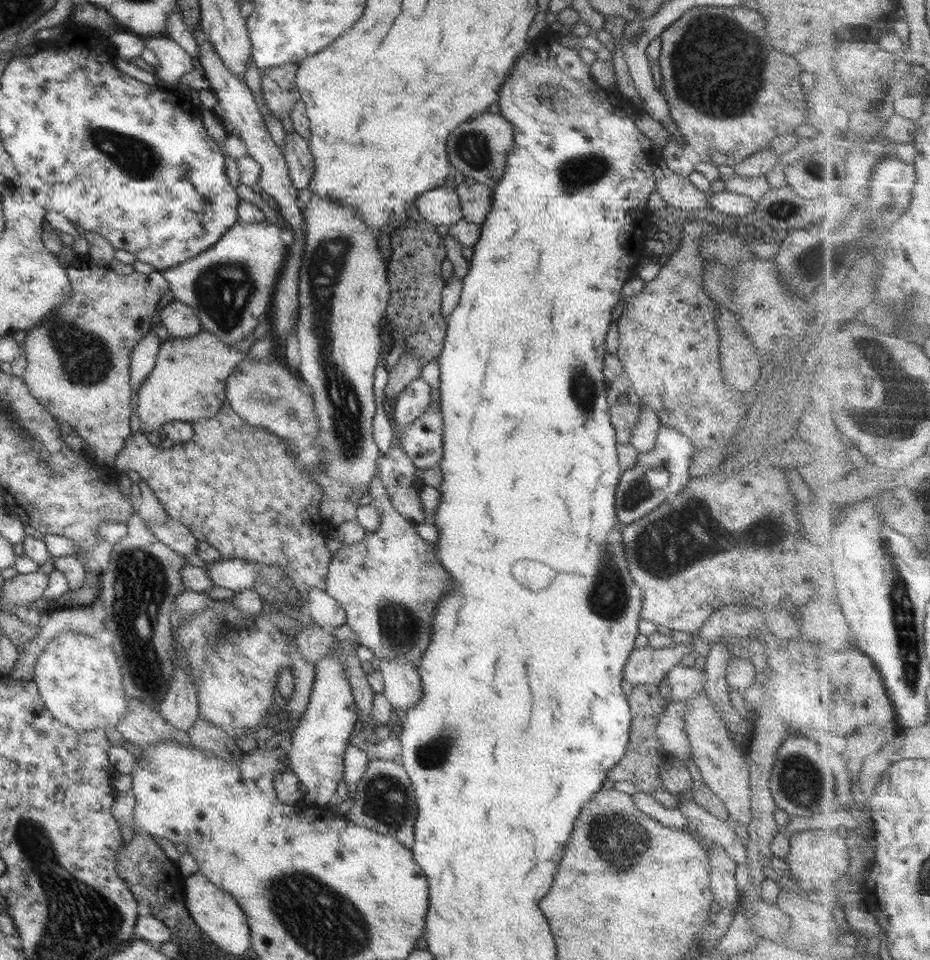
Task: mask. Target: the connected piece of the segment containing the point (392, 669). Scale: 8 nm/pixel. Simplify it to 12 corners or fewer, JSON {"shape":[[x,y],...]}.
{"shape":[[382,658],[383,696],[407,710],[421,698],[418,672],[396,658]]}

